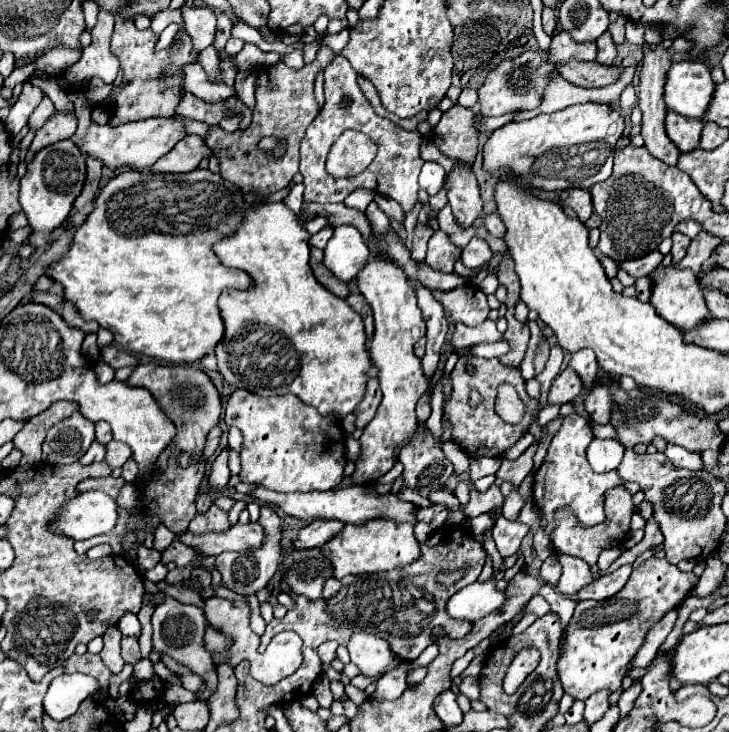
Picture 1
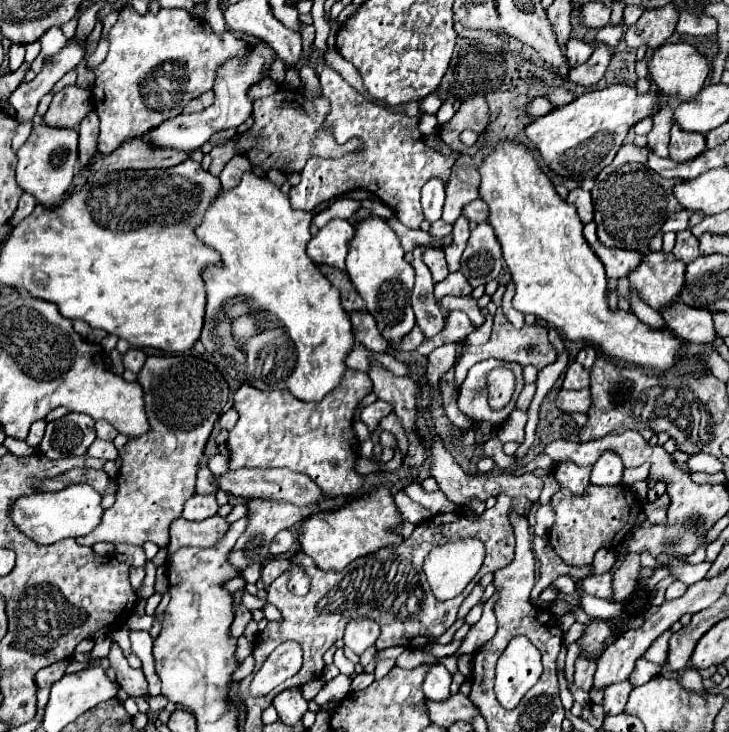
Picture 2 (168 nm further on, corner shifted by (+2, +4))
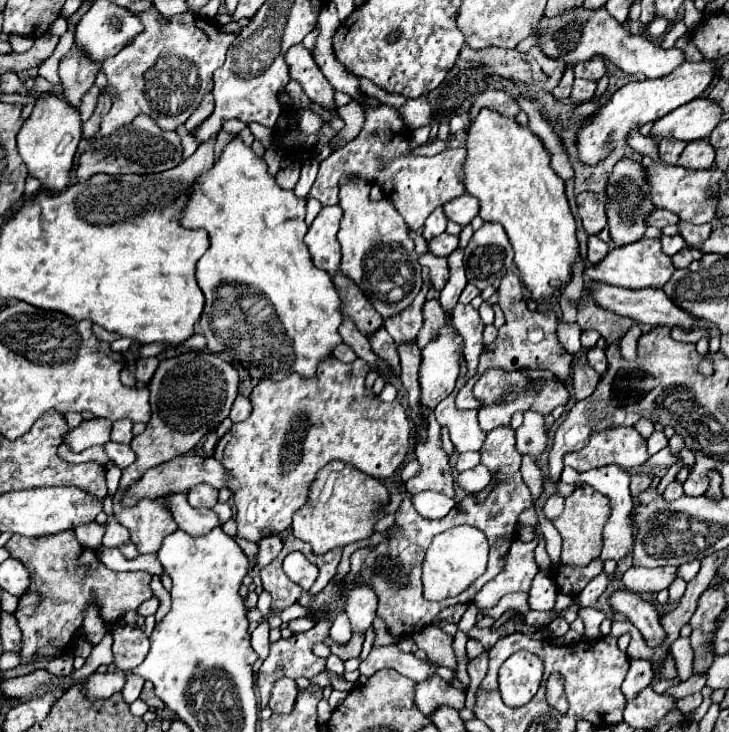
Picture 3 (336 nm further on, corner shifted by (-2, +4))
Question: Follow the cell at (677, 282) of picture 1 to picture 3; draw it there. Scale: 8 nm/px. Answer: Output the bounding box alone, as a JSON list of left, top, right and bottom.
[584,239,674,289]

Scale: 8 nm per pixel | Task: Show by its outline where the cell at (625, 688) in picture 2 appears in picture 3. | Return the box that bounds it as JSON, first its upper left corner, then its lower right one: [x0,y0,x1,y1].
[622,659,652,701]

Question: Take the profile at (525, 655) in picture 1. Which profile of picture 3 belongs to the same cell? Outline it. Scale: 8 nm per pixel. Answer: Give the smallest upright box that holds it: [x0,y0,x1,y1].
[498,649,544,707]

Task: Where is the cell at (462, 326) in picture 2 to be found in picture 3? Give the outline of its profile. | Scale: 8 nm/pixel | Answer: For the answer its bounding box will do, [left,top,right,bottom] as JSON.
[416,299,452,349]

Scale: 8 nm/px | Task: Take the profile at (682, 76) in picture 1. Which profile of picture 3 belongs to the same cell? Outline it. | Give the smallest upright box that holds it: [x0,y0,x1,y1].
[534,7,684,79]

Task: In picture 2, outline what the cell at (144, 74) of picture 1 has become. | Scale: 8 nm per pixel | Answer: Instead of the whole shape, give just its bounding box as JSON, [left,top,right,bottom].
[94,7,248,155]

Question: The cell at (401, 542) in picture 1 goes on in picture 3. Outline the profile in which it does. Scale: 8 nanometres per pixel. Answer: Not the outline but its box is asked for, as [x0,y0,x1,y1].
[292,461,390,555]

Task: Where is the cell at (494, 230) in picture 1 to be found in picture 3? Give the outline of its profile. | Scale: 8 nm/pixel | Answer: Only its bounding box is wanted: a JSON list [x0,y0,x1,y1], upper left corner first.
[444,193,480,225]

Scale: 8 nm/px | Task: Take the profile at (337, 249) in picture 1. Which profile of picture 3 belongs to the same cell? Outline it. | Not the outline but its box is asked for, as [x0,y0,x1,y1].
[304,205,342,273]

